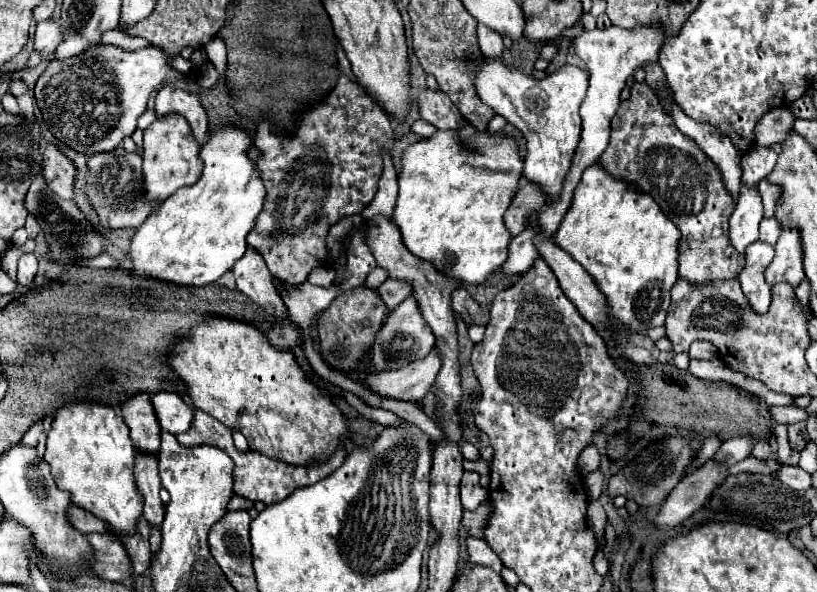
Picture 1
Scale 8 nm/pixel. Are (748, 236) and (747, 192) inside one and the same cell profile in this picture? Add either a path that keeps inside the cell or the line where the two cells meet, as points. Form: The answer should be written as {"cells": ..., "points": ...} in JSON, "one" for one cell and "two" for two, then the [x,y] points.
{"cells":"one","points":[[750,214]]}

